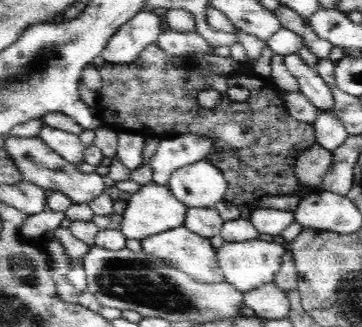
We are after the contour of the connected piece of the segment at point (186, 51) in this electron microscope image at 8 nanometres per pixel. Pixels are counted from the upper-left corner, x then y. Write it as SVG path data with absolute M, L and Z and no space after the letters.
M165 21L161 24L161 32L156 43L160 45L160 49L164 50L164 53L179 57L189 58L192 55L202 53L230 57L230 47L218 46L218 48L213 48L201 34L198 34L198 31L176 32Z

